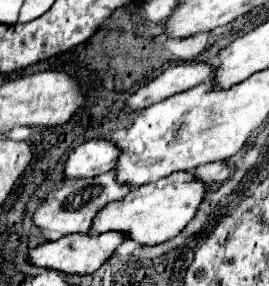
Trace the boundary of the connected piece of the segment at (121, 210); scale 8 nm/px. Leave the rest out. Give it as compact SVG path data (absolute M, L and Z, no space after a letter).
M180 171L172 173L156 183L134 187L122 201L108 203L94 219L92 231L124 231L130 239L140 241L142 245L158 245L176 237L196 215L208 193L208 183L200 183L192 173Z

